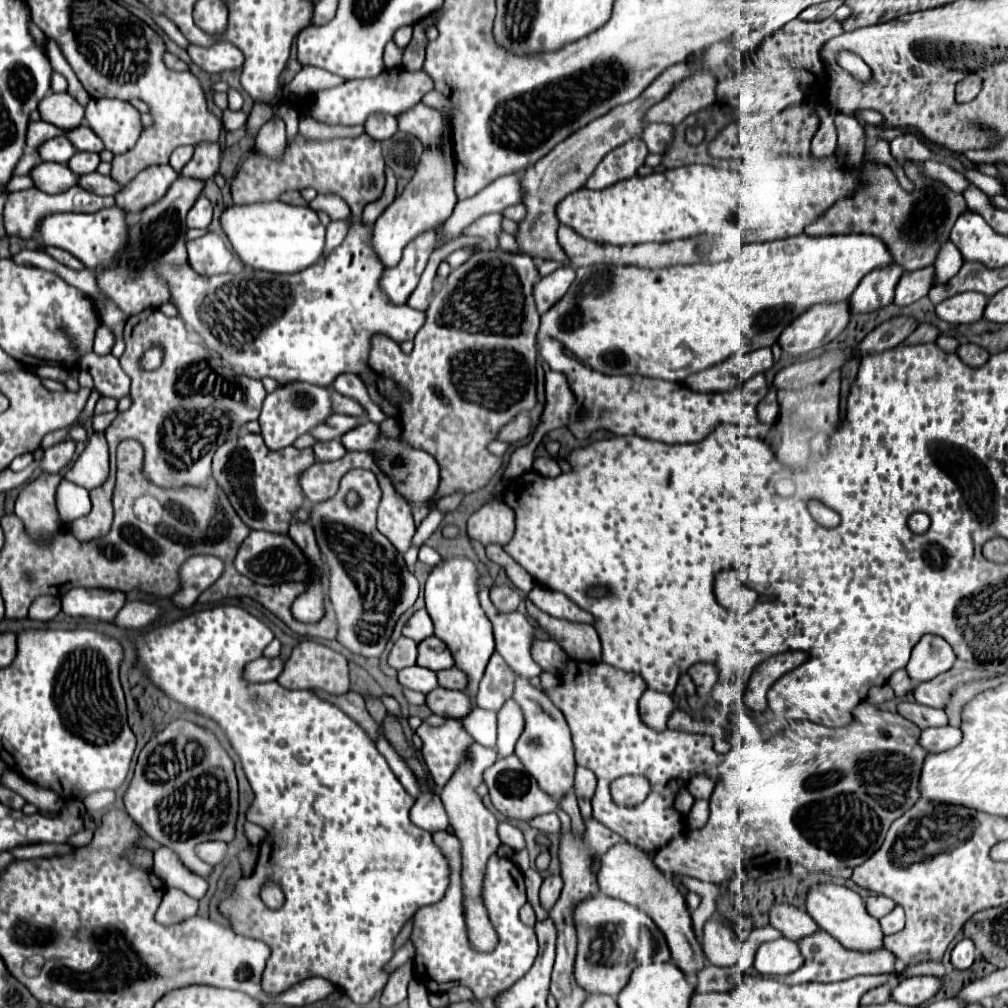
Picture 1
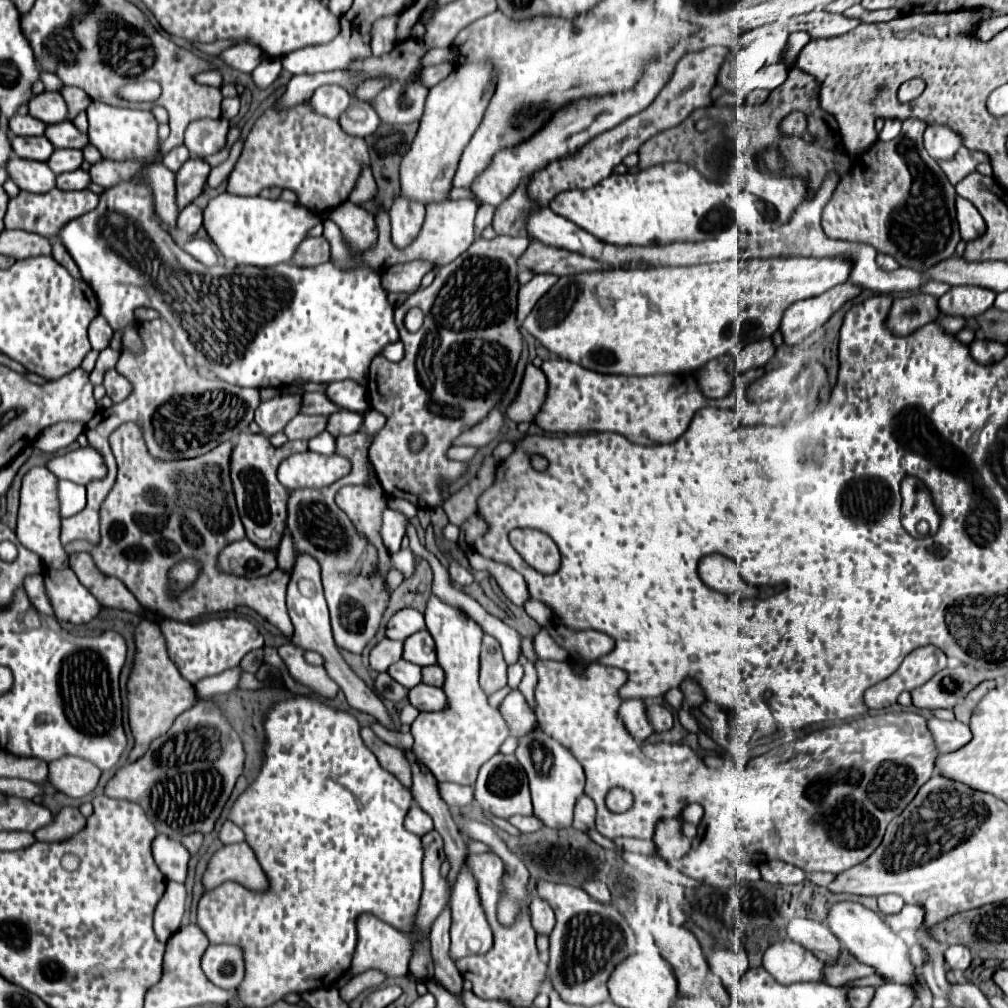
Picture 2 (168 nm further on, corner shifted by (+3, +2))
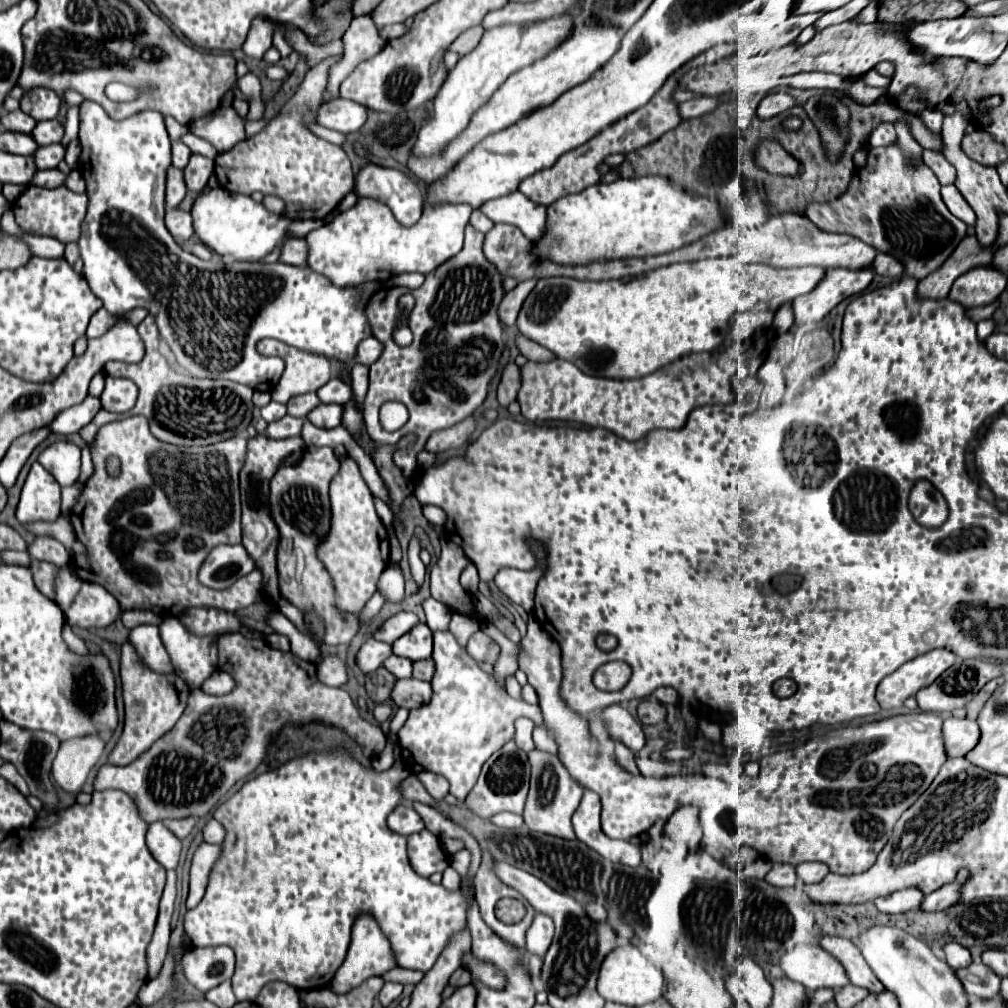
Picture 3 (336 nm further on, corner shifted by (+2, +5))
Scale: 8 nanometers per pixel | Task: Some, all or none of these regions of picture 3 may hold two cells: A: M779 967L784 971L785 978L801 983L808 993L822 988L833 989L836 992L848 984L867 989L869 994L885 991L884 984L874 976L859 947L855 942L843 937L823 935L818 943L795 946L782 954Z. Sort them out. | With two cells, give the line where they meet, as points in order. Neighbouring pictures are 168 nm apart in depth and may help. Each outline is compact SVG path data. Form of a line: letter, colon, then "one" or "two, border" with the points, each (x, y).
A: two, border (818, 942), (842, 965), (850, 983)

